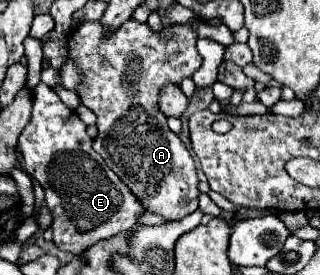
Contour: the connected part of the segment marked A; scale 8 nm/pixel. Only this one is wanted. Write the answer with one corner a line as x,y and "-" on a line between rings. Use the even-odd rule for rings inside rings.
127,20
127,24
123,24
115,36
111,36
111,40
103,40
103,28
99,28
99,22
85,22
67,36
69,56
75,56
79,68
83,68
83,92
79,92
81,102
97,116
97,136
93,138
93,150
127,184
145,212
157,214
169,222
181,220
197,210
199,178
191,154
179,136
169,130
167,118
159,112
157,94
165,82
175,82
179,86
183,78
191,78
201,66
201,56
195,48
195,42
195,32
185,24
155,34
147,24
139,24
135,20

